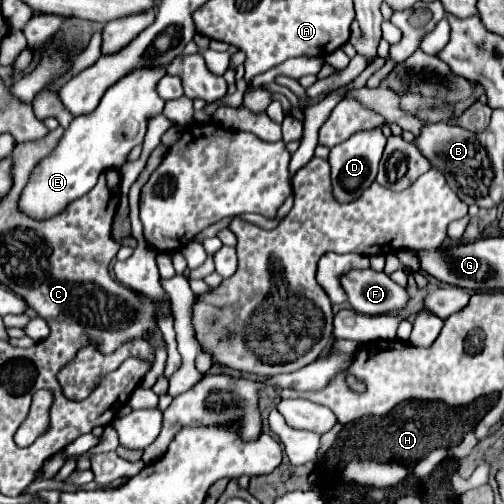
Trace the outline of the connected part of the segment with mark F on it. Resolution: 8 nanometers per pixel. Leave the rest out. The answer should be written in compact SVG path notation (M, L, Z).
M372 269L350 271L342 277L342 287L352 309L364 315L400 313L410 301L402 285L394 283L386 273L376 273Z

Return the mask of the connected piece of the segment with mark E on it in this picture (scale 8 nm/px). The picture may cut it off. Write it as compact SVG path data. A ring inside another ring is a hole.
M140 67L120 83L114 83L102 97L100 105L88 113L74 117L72 125L66 129L58 147L36 167L30 183L20 195L20 207L34 219L48 219L60 213L70 201L86 195L100 173L106 169L120 169L130 151L144 141L148 121L162 113L164 99L156 95L156 83L166 75L166 67Z

